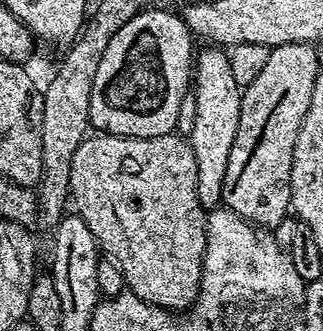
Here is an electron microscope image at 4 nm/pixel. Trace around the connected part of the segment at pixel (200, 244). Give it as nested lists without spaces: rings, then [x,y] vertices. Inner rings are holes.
[[[178,134],[169,136],[88,135],[76,147],[76,153],[73,154],[70,199],[73,204],[75,200],[74,211],[85,222],[85,226],[89,226],[89,230],[95,235],[95,240],[106,259],[112,260],[121,270],[126,291],[132,292],[133,295],[141,298],[145,303],[158,308],[186,310],[191,307],[199,293],[199,283],[203,273],[203,255],[205,254],[205,242],[207,241],[207,212],[197,192],[197,158],[193,158],[191,145],[184,137]]]

